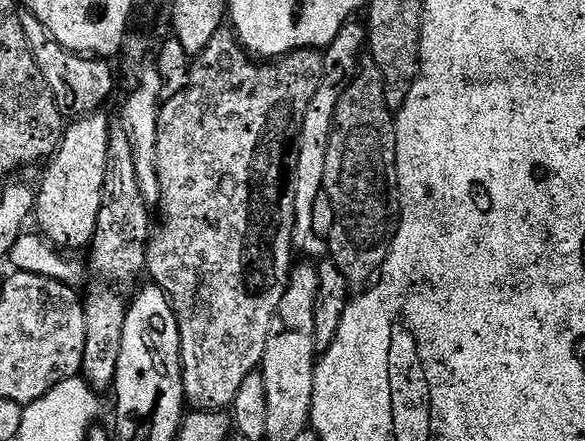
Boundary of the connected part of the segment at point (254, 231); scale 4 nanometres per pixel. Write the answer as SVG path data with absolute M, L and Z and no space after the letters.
M223 26L215 34L215 38L211 38L211 42L207 42L204 50L197 55L192 61L189 70L189 84L179 94L175 94L175 98L165 100L161 105L161 117L159 118L159 146L157 147L157 173L159 174L159 182L161 183L161 202L159 211L165 215L165 228L161 228L152 233L149 249L145 255L145 267L147 276L150 276L152 283L156 287L162 288L166 296L169 297L169 304L173 307L173 313L177 319L179 326L179 338L181 339L181 377L183 378L183 390L185 391L186 405L195 412L224 412L232 409L235 402L235 394L239 394L239 386L243 386L243 381L250 376L252 372L258 371L263 358L263 350L267 350L267 338L271 334L271 322L277 313L279 302L285 293L285 287L289 284L289 273L294 267L293 251L295 245L293 243L293 227L295 226L295 166L299 162L299 134L303 130L303 114L307 114L307 106L311 102L311 98L315 98L315 90L319 90L319 86L325 77L325 58L318 49L304 48L298 52L292 52L286 56L274 59L272 62L258 62L250 53L246 52L241 41L238 40L236 32L232 27Z

